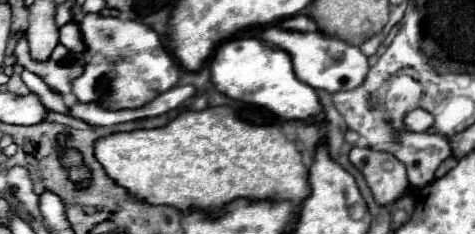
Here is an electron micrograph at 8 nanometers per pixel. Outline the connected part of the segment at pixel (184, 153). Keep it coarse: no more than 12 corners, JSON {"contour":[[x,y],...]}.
{"contour":[[266,108],[182,110],[94,142],[148,204],[218,214],[310,192]]}

